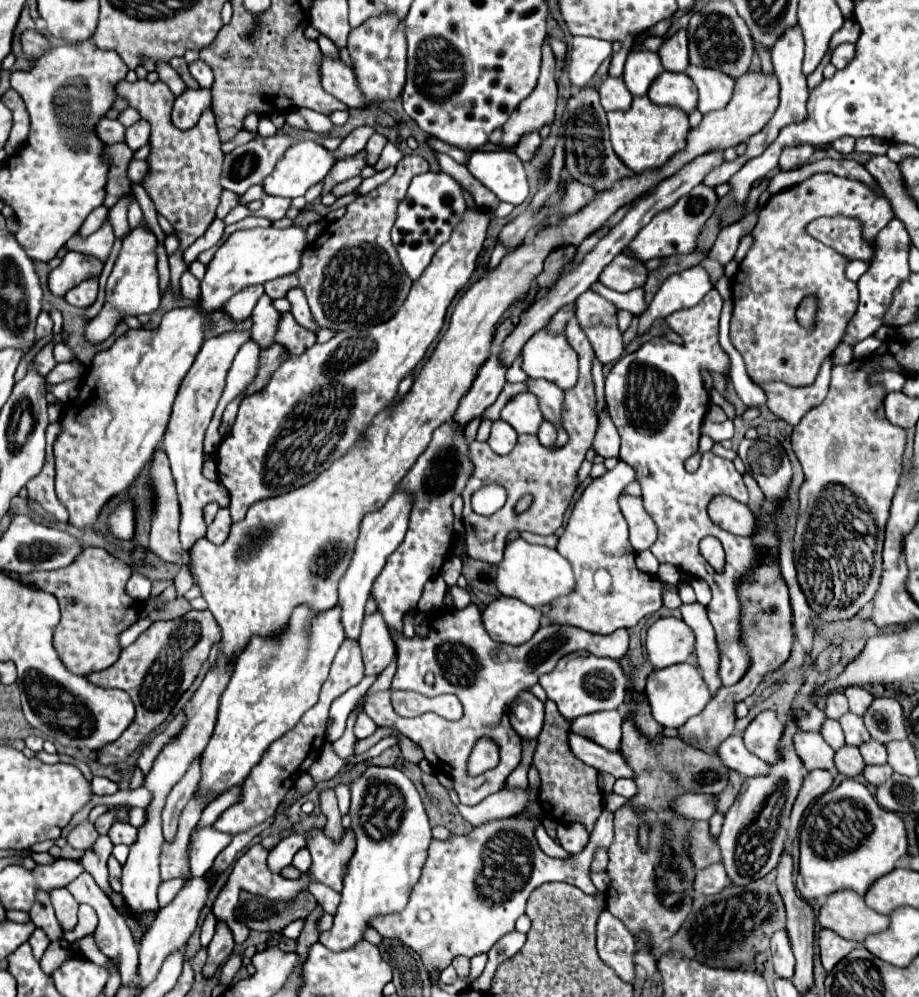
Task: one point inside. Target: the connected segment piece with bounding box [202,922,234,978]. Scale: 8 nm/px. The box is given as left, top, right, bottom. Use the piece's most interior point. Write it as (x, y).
(221, 946)

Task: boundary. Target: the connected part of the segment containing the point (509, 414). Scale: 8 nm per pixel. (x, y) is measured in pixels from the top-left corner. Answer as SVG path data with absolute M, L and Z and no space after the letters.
M530 392L516 394L504 408L500 418L508 422L518 434L536 434L542 418L536 398Z

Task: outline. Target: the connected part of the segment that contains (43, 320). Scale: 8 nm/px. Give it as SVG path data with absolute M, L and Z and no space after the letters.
M42 312L38 316L38 324L36 324L36 338L40 340L44 336L50 336L52 334L52 326L54 326L54 322L50 318L50 312Z

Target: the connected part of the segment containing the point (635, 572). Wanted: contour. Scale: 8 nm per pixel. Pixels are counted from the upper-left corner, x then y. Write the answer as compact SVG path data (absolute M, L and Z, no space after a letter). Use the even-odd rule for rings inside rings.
M620 460L614 470L592 480L576 502L568 526L560 536L556 550L572 564L576 574L574 590L570 596L562 596L562 616L566 626L576 626L592 634L612 634L618 628L632 628L644 616L662 608L664 590L678 590L680 584L690 584L688 578L682 578L682 582L672 586L636 568L636 552L628 542L628 524L618 506L618 496L634 476L634 470ZM595 579L604 580L607 588L603 592L598 592Z

